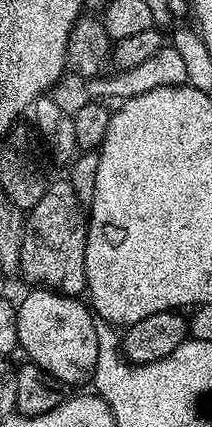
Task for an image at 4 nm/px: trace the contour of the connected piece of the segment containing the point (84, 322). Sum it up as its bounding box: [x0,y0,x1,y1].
[16,288,98,387]

